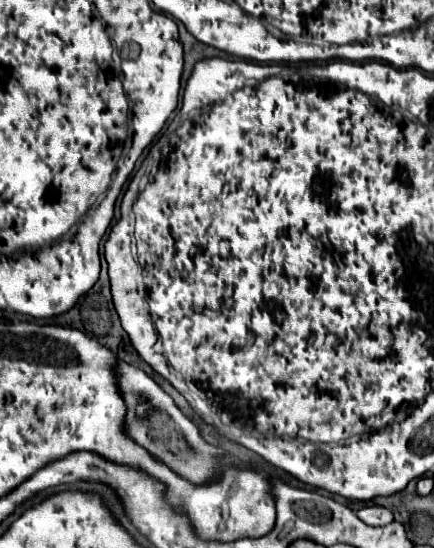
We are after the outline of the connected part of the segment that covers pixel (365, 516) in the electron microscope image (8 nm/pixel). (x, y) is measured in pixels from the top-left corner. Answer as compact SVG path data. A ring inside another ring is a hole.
M364 507L356 513L356 517L370 527L382 527L392 521L392 511L386 507Z

